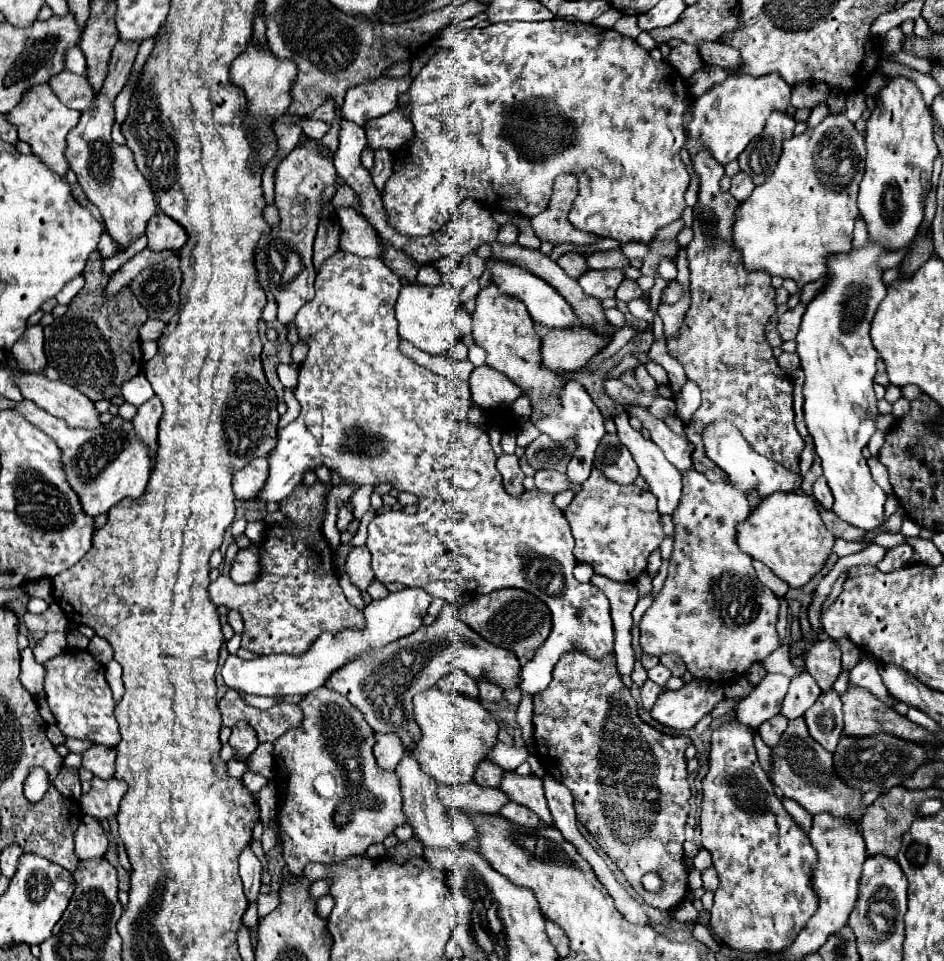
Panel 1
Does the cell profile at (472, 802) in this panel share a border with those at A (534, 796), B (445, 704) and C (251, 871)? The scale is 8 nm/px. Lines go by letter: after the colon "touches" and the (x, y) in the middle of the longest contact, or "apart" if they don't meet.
A: touches (505, 792)
B: touches (454, 784)
C: apart

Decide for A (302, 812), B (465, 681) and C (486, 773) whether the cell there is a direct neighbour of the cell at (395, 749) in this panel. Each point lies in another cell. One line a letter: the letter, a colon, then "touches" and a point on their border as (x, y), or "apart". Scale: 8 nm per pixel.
A: touches (375, 757)
B: apart
C: apart

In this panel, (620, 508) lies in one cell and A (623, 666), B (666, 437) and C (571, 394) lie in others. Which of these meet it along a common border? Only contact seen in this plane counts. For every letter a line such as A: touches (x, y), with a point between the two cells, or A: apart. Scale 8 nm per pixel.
A: touches (614, 579)
B: apart
C: touches (586, 479)

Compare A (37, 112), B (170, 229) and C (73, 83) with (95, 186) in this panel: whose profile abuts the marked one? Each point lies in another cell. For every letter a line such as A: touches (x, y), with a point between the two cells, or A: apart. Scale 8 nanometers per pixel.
A: touches (66, 158)
B: touches (148, 220)
C: touches (95, 103)

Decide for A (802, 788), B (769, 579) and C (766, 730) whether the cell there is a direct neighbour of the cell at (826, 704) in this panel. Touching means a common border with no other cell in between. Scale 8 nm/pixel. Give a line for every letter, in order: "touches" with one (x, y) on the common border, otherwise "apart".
A: touches (814, 738)
B: apart
C: apart

